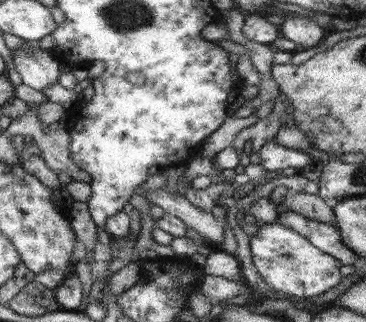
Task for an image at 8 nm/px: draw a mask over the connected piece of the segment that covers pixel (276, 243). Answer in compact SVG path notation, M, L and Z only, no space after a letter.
M279 222L261 223L256 235L249 240L253 265L263 281L288 298L308 298L321 295L341 281L342 263L315 247L306 237Z

